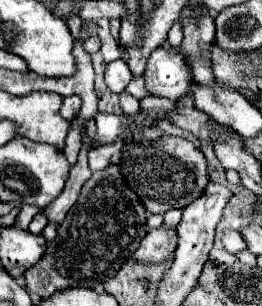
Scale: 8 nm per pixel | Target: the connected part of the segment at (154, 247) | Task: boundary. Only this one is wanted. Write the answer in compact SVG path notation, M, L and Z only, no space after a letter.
M161 225L157 229L149 229L145 239L137 247L135 257L147 263L161 263L175 253L175 247L177 247L177 229L167 229L165 225Z

